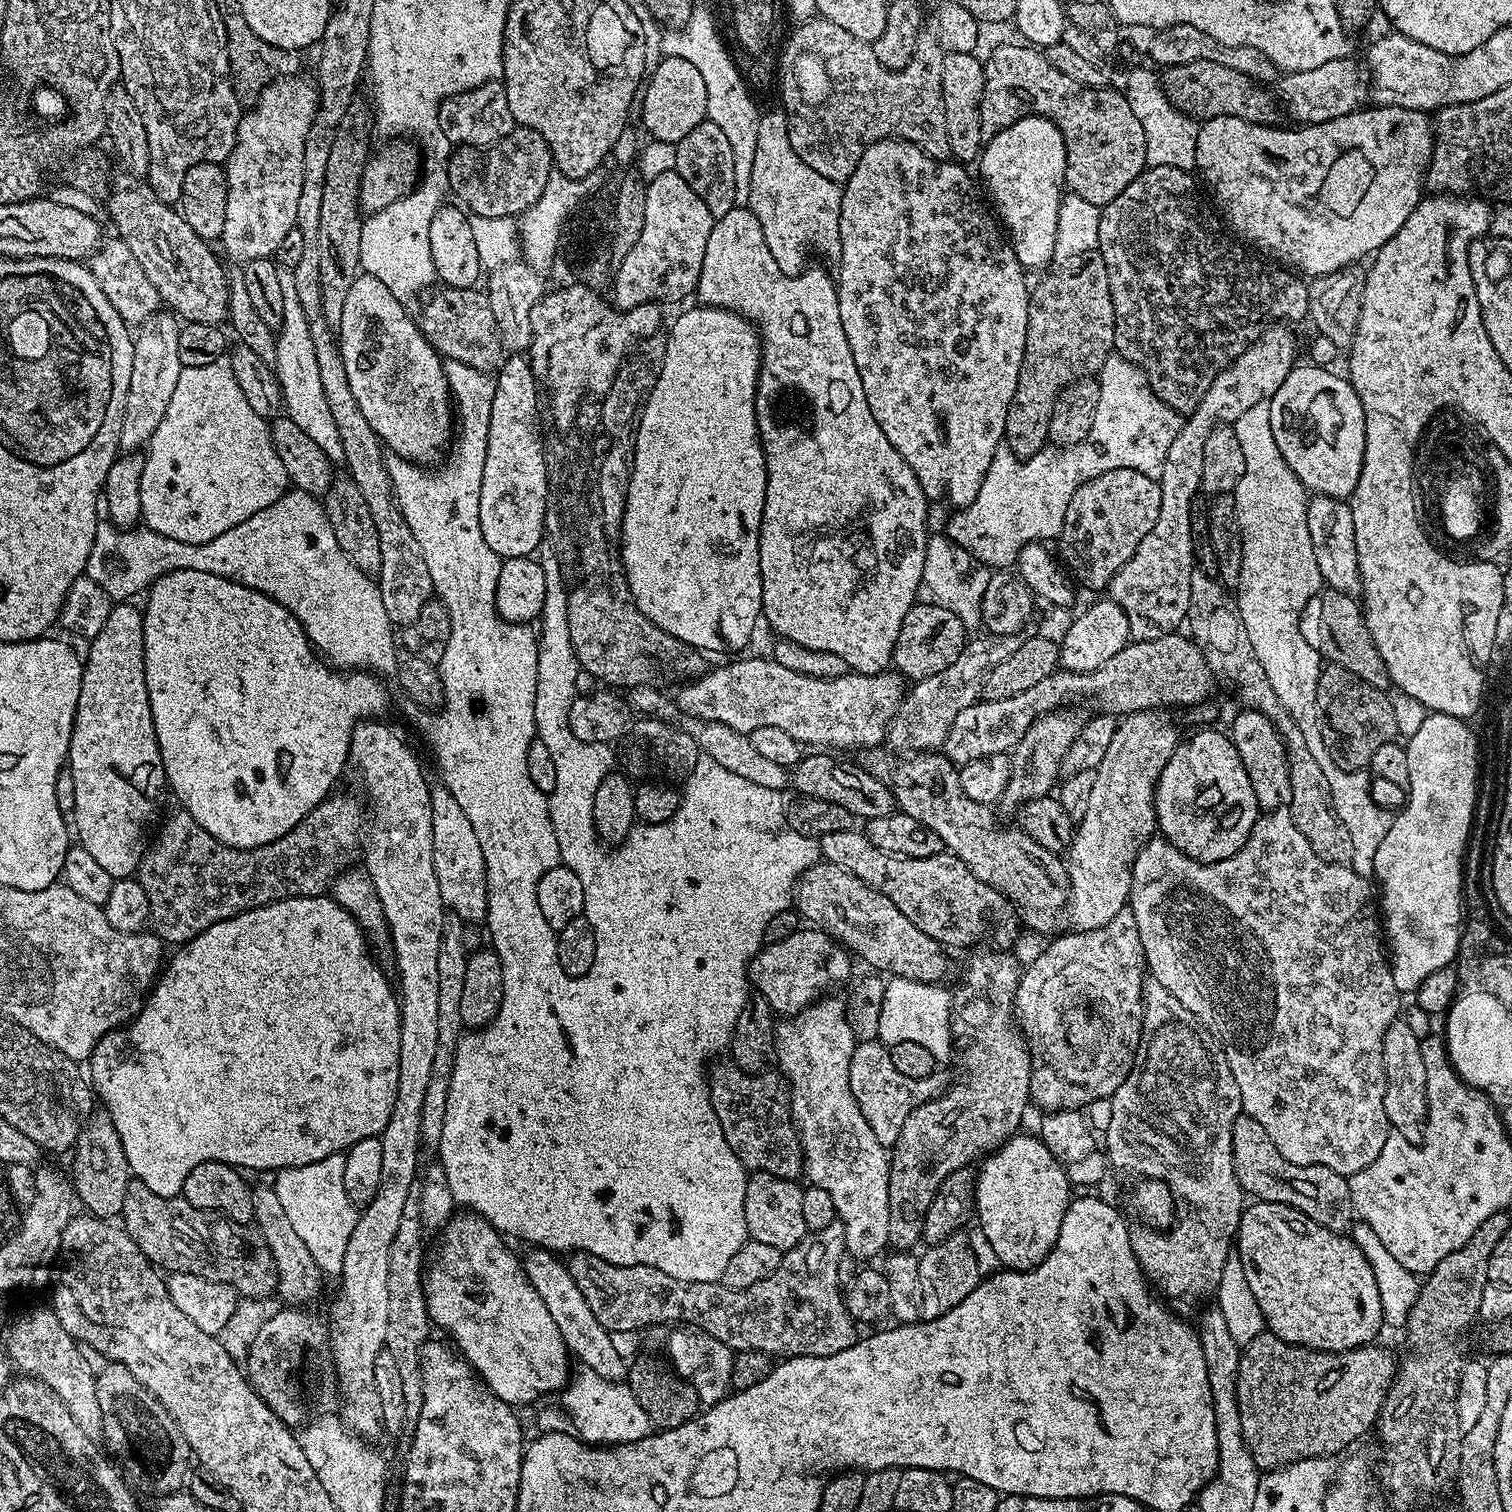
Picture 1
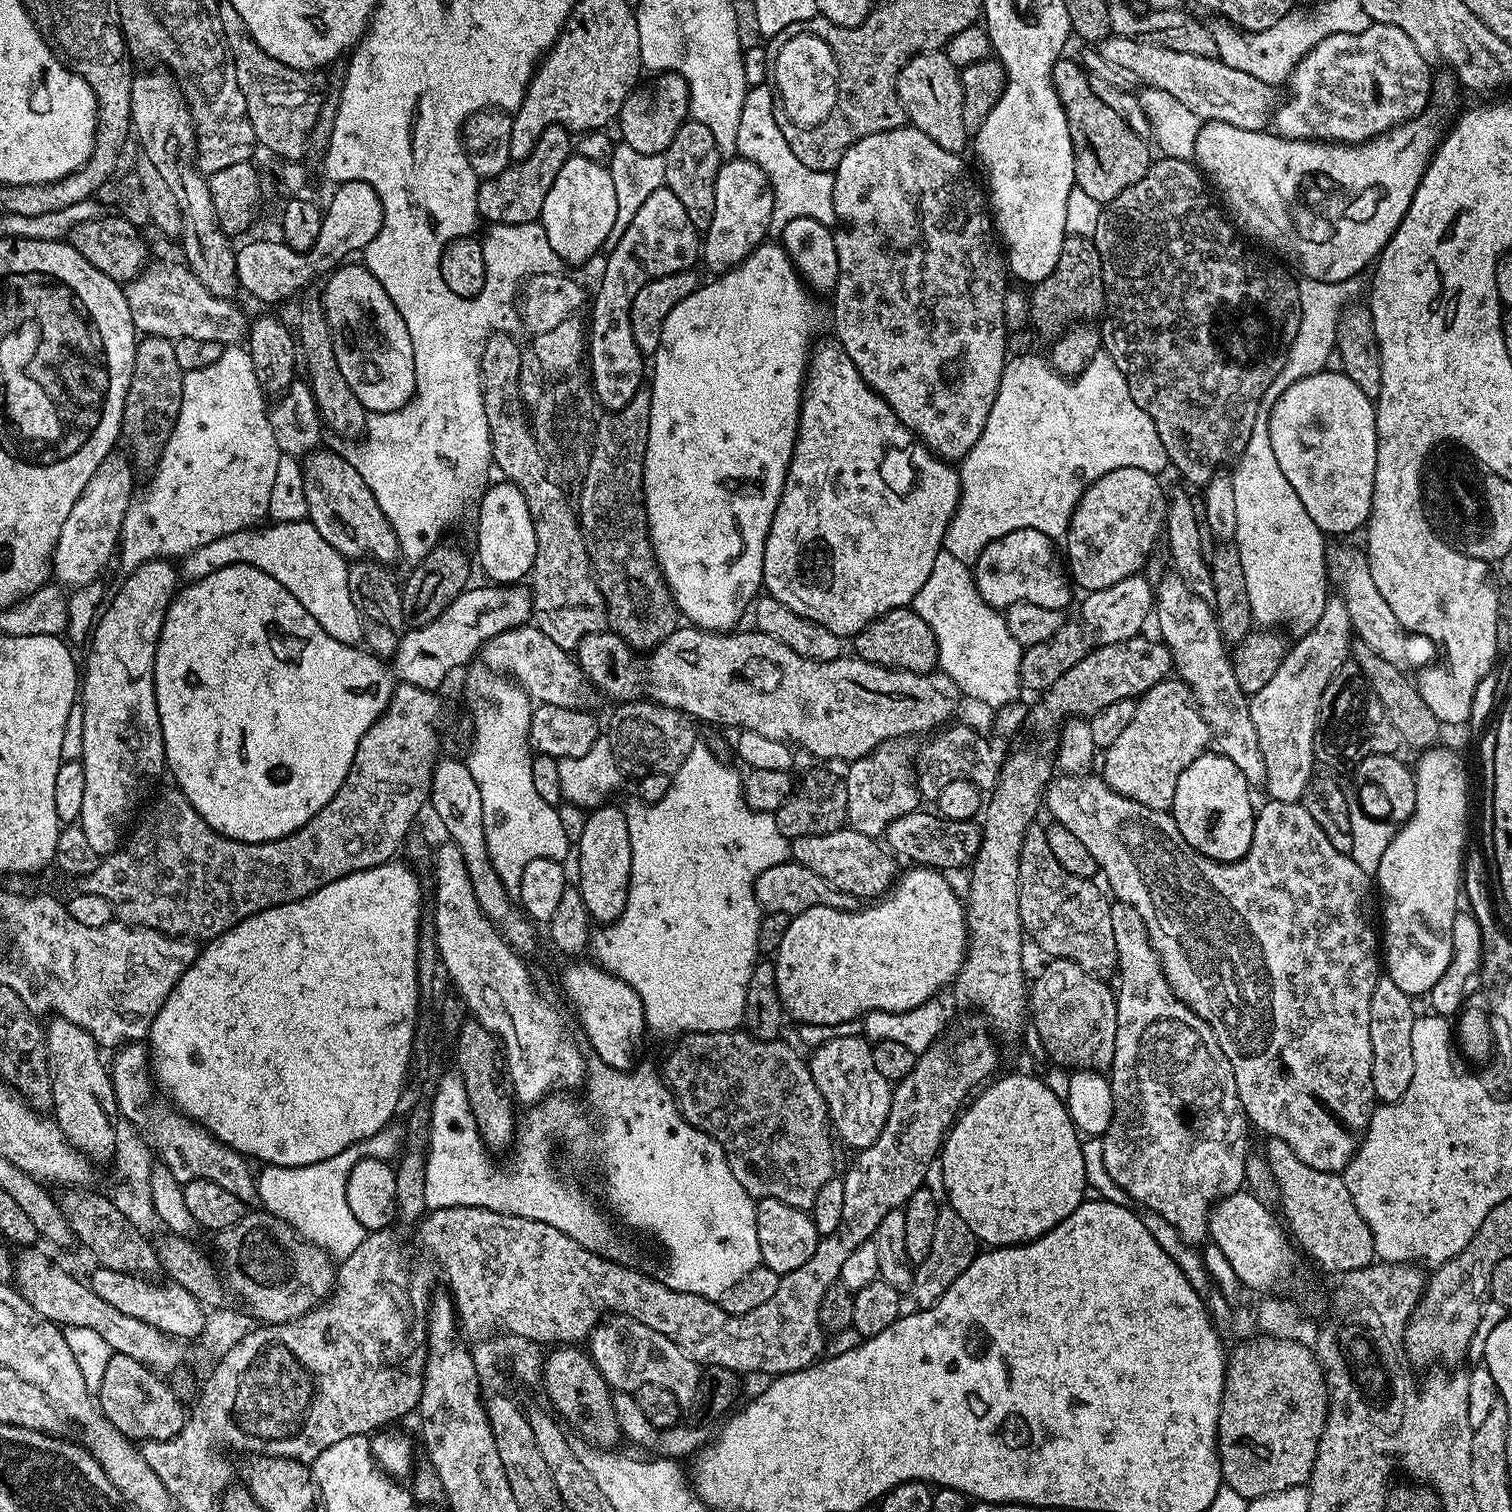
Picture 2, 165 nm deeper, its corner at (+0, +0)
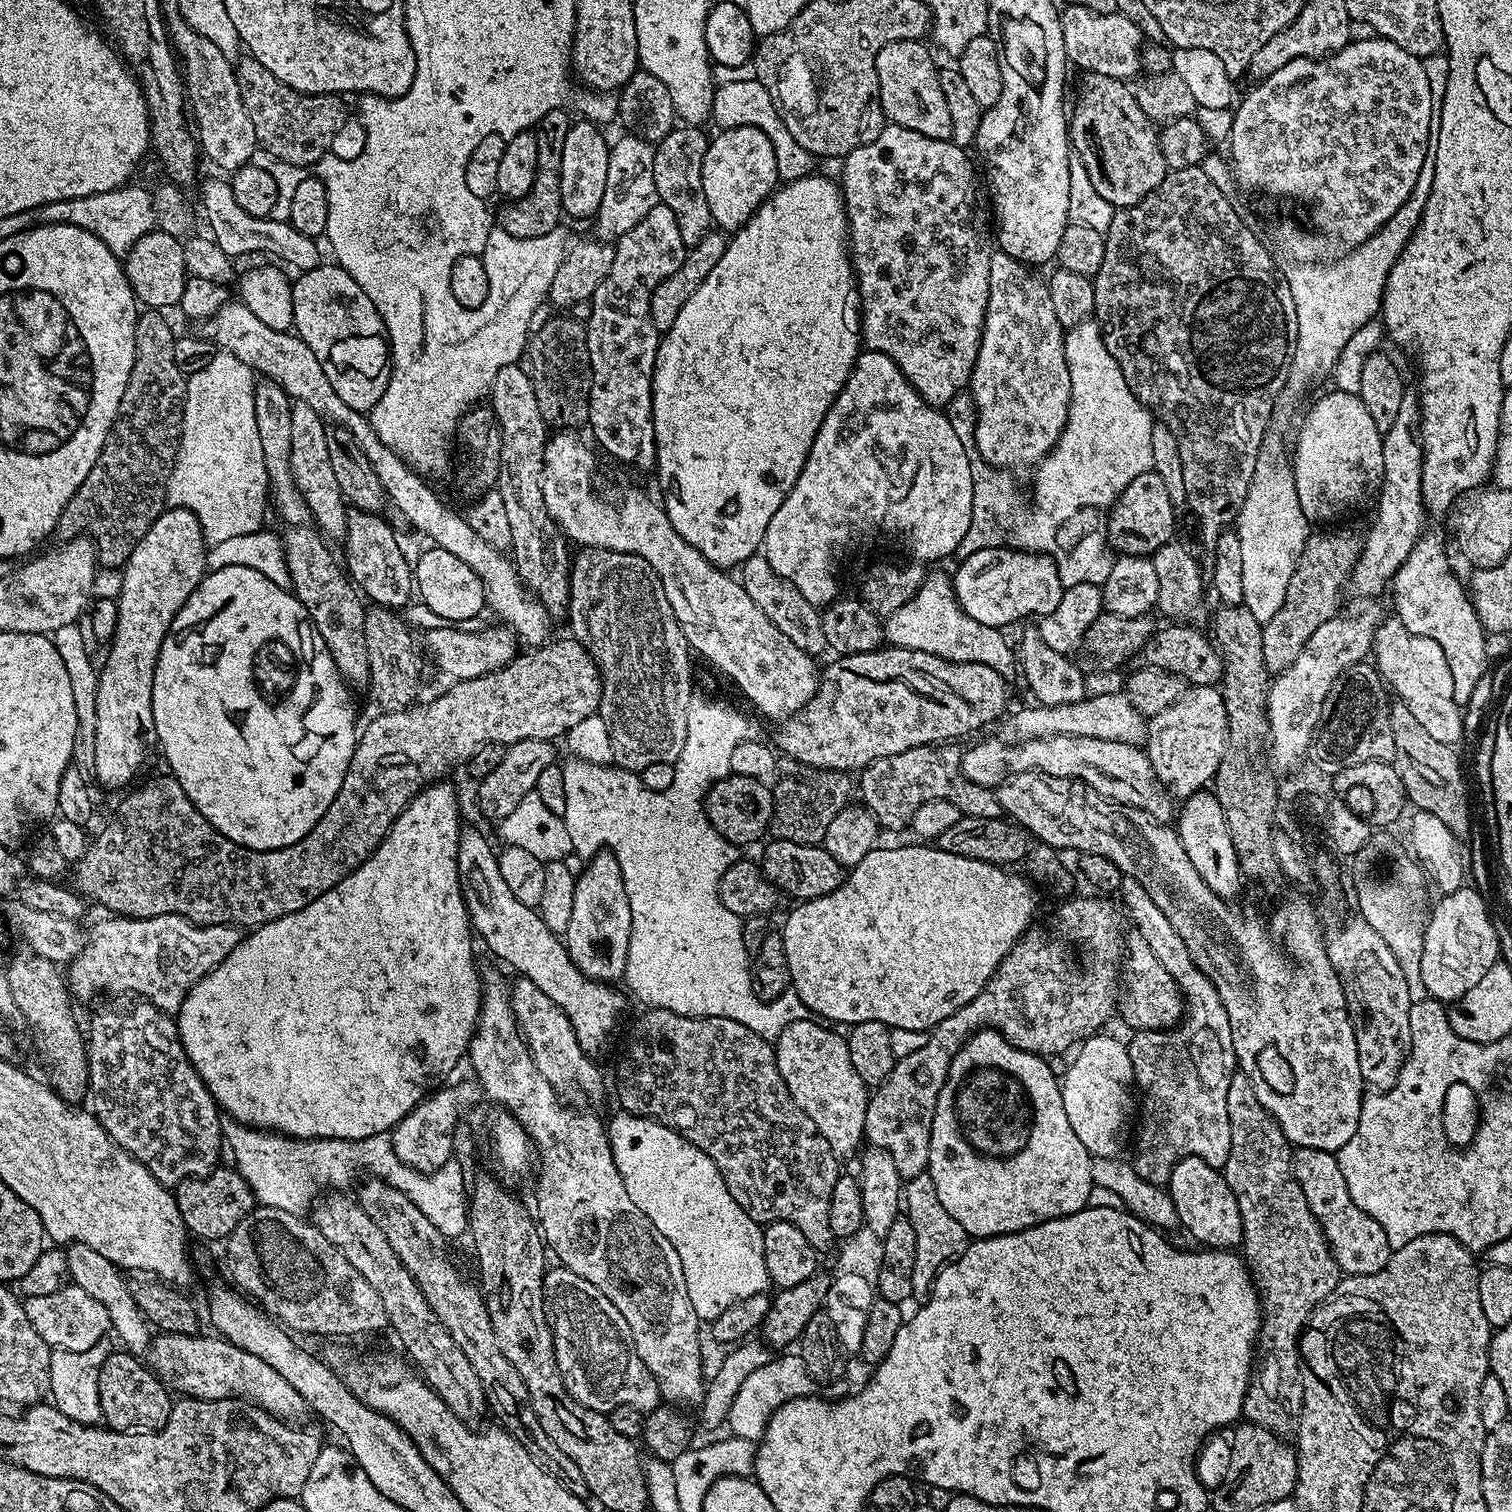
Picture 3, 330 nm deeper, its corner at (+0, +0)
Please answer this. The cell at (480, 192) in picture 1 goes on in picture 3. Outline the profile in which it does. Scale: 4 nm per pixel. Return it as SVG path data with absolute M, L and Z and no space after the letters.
M564 108L550 110L540 119L536 133L536 177L534 186L522 198L501 203L498 226L516 238L541 238L555 228L561 227L565 215L562 204L562 154L567 132L572 127L573 117L567 116Z

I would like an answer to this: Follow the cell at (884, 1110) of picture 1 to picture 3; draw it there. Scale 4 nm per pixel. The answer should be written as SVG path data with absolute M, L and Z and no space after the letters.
M812 1018L790 1022L774 1042L776 1065L790 1098L818 1126L832 1153L838 1158L855 1157L864 1140L870 1088L850 1062L847 1039L831 1030L836 1031Z

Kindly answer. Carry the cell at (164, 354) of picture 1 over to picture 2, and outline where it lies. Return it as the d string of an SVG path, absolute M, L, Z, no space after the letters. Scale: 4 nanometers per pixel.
M113 450L102 458L102 466L98 466L90 482L86 482L86 490L78 494L78 502L74 502L74 510L70 510L70 515L66 517L62 534L52 552L50 572L57 585L68 590L85 588L97 579L96 575L111 560L113 563L120 543L122 522L134 503L132 468L134 464L127 451Z

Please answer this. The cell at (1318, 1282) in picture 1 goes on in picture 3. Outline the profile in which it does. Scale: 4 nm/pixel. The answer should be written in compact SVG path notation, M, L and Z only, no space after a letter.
M1197 1156L1183 1157L1172 1167L1166 1191L1178 1210L1179 1227L1185 1228L1200 1243L1197 1245L1207 1246L1212 1250L1232 1250L1241 1243L1244 1231L1238 1202L1225 1182L1221 1169L1211 1168Z

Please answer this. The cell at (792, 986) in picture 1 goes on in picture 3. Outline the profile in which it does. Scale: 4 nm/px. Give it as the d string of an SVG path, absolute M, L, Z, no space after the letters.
M912 842L903 848L882 848L876 846L872 852L866 854L855 867L845 875L843 882L825 896L819 896L813 900L806 900L795 905L796 909L784 920L782 935L786 946L786 962L790 966L791 991L802 998L809 1013L815 1014L821 1021L831 1022L833 1025L844 1024L851 1026L862 1022L882 1022L889 1028L901 1028L902 1030L918 1030L928 1032L938 1026L954 1010L966 1006L990 982L990 978L998 970L1002 958L1012 945L1033 927L1032 915L1036 912L1036 892L1033 881L1023 875L1015 876L1015 871L1005 870L1001 865L982 862L974 858L962 858L958 854L950 854L946 850L935 846L929 846L924 842Z

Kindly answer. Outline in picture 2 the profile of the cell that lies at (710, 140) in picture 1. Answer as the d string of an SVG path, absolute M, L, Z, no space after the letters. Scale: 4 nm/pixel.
M691 118L686 119L674 134L669 148L663 152L663 158L665 185L674 194L678 194L678 202L686 206L692 225L698 230L708 229L714 218L714 184L722 163L718 142L714 142L710 126L702 126L702 122Z

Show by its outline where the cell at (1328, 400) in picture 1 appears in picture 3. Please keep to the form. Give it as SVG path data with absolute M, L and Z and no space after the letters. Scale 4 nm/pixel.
M1329 390L1308 412L1300 433L1296 436L1296 453L1290 457L1294 486L1298 490L1298 502L1302 506L1302 514L1310 522L1324 526L1327 520L1336 520L1355 508L1360 508L1368 499L1379 493L1380 484L1384 481L1382 470L1382 442L1384 437L1374 426L1374 418L1370 418L1366 406L1359 395L1351 392Z

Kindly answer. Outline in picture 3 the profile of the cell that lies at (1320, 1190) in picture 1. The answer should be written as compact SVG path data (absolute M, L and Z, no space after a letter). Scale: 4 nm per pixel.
M1296 1148L1292 1154L1292 1169L1298 1186L1302 1186L1302 1194L1306 1194L1306 1202L1310 1202L1314 1218L1324 1231L1328 1248L1334 1254L1341 1273L1349 1276L1378 1274L1378 1270L1382 1270L1392 1257L1394 1249L1386 1238L1386 1230L1382 1230L1382 1226L1378 1226L1378 1222L1363 1212L1354 1198L1350 1198L1346 1178L1342 1178L1335 1155L1326 1150Z

